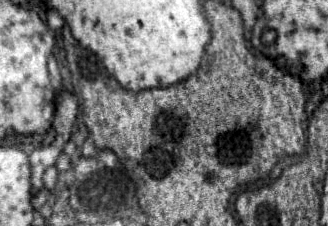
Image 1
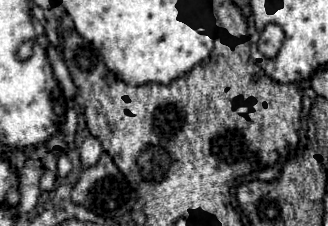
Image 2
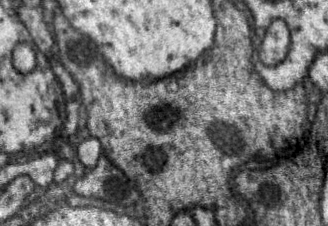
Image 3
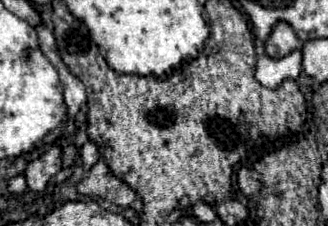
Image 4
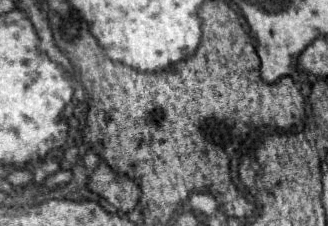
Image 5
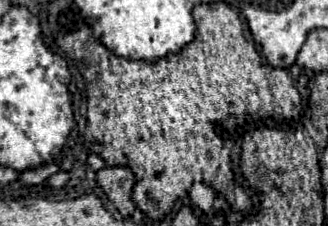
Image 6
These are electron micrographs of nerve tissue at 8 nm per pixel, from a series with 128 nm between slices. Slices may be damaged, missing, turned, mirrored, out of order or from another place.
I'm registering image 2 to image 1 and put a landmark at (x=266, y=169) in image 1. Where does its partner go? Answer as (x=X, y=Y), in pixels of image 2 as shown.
(x=268, y=171)

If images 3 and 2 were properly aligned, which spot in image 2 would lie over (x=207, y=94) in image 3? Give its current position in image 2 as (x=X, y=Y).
(x=214, y=93)

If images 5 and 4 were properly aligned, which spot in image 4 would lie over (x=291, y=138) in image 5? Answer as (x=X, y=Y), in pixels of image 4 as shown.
(x=292, y=140)

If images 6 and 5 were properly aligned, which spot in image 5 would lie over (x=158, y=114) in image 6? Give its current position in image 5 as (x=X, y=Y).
(x=160, y=117)

